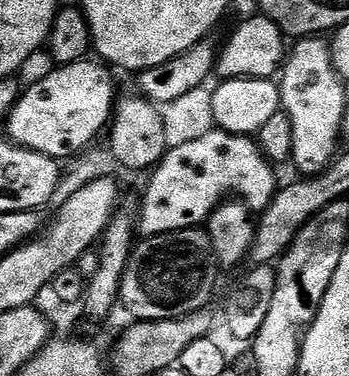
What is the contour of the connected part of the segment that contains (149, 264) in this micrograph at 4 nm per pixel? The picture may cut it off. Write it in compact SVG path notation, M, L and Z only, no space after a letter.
M203 229L180 230L176 234L160 234L156 238L144 238L133 249L132 258L120 282L120 302L136 320L157 322L167 318L185 318L188 314L205 309L212 298L212 289L216 286L218 263L212 242Z

